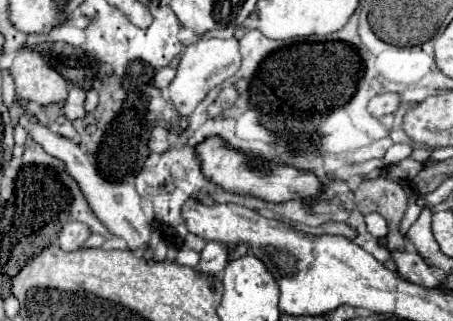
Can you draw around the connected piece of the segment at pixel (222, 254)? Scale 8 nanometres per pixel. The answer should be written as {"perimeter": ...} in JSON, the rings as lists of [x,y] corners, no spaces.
{"perimeter":[[[209,241],[205,245],[205,249],[201,251],[199,269],[203,273],[207,273],[207,275],[221,275],[225,265],[229,263],[229,255],[231,255],[231,247],[229,245]]]}

